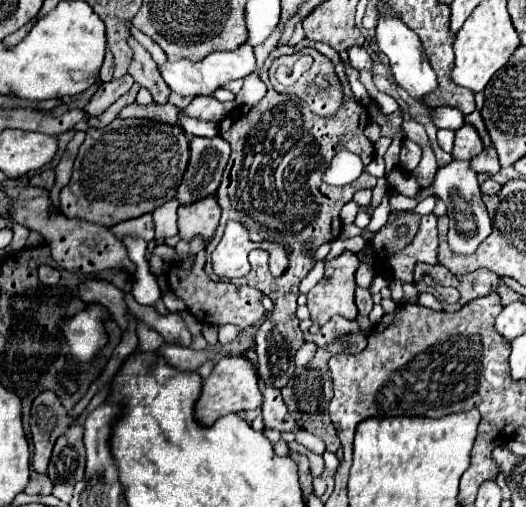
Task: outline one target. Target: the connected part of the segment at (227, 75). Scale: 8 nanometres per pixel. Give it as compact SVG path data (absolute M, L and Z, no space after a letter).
M242 44L240 48L226 52L224 58L204 58L200 62L190 62L190 60L178 60L178 62L164 62L158 66L164 82L170 86L172 92L178 92L182 96L212 96L212 92L222 86L232 82L234 78L246 78L250 72L256 70L256 58L252 52L252 46Z

